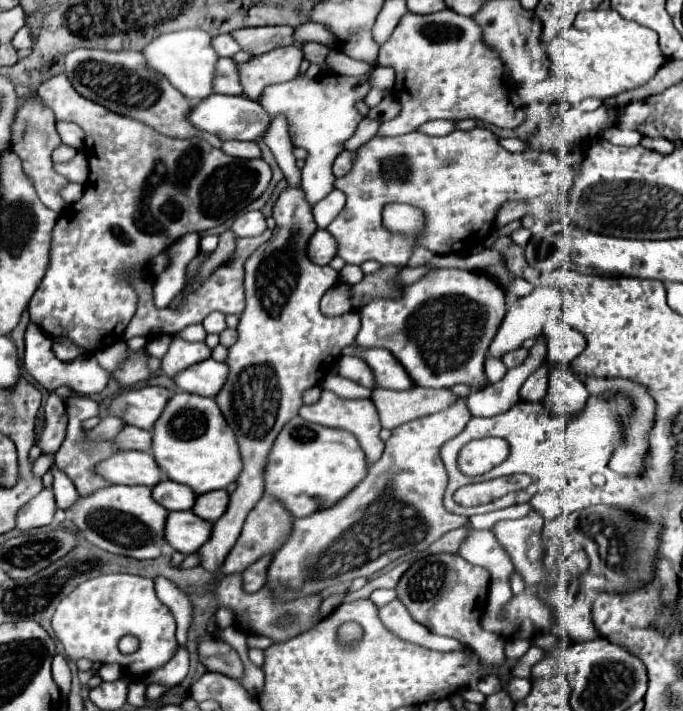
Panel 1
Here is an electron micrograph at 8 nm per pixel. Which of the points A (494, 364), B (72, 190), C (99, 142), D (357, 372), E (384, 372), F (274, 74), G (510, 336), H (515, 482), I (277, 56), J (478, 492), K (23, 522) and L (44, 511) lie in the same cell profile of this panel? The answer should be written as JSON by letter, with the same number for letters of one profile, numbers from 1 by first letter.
{"A":1,"B":2,"C":3,"D":4,"E":5,"F":6,"G":7,"H":8,"I":6,"J":8,"K":9,"L":9}

